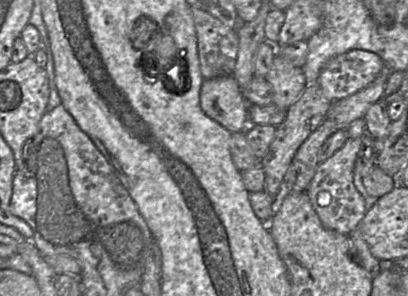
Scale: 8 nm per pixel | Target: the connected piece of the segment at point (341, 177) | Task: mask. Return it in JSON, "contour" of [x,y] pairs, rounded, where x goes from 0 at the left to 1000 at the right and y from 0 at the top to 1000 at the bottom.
{"contour":[[[855,463],[809,534],[779,554],[750,645],[789,760],[843,794],[870,777],[902,713],[890,662],[868,625],[868,557],[885,486],[887,463]]]}

